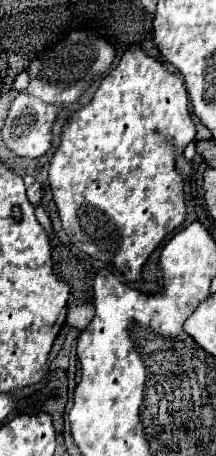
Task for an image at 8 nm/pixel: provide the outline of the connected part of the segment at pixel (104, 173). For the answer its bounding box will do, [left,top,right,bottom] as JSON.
[49,47,195,281]

